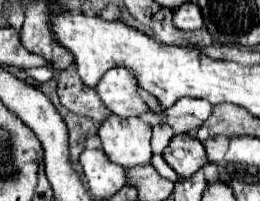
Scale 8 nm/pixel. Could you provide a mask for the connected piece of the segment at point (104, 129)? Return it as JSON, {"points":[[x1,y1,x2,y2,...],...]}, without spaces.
{"points":[[110,115,106,123,100,125,98,135,102,139,104,153,114,163,122,163,124,169,150,163,152,129,142,119,138,117,122,119,118,115]]}

